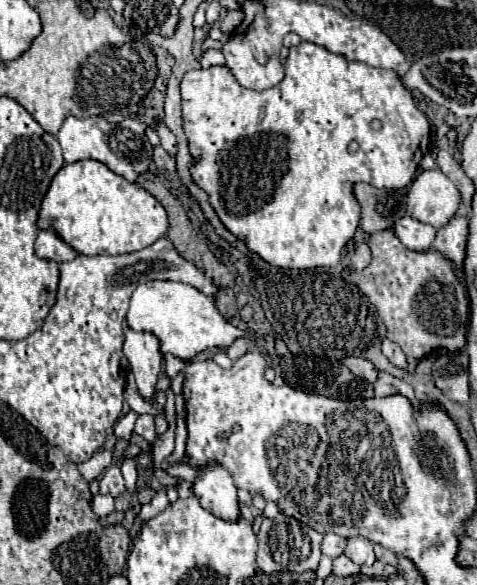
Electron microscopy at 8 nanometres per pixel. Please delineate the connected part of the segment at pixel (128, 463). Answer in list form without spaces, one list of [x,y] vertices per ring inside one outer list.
[[[124,458],[122,462],[122,476],[126,480],[126,488],[128,490],[136,490],[136,462],[134,458]]]

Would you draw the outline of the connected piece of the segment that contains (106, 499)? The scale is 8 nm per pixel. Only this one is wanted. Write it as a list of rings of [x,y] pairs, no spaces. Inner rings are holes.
[[[96,494],[92,498],[92,510],[98,516],[108,516],[110,512],[114,512],[114,498],[110,494]]]

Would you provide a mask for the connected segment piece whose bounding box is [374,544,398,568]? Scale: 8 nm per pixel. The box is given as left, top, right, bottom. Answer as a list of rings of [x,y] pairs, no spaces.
[[[374,544],[374,552],[376,552],[376,558],[378,558],[378,560],[382,560],[382,562],[386,562],[386,564],[392,564],[394,568],[398,568],[398,560],[396,560],[396,554],[394,554],[392,550]]]

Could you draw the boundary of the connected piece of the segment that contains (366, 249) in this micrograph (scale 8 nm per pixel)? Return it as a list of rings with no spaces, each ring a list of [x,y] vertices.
[[[364,242],[364,244],[358,244],[358,246],[356,246],[356,252],[354,252],[354,256],[350,258],[348,266],[354,268],[354,270],[362,270],[362,268],[366,268],[366,266],[370,264],[370,260],[372,260],[370,246]]]

